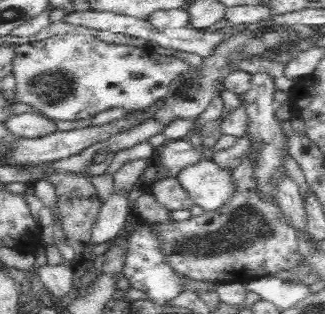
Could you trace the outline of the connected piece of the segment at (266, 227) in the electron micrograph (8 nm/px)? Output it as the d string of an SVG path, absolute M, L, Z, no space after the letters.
M250 145L251 147L249 148L249 152L246 155L246 158L244 159L244 163L239 166L239 167L235 167L235 169L229 170L229 176L232 178L232 186L233 186L233 191L231 194L231 197L224 203L221 204L221 207L218 207L216 210L211 210L211 211L206 211L204 212L202 215L200 216L193 216L191 217L191 219L187 219L187 221L181 221L181 222L173 222L173 223L165 223L165 225L153 225L153 230L155 230L155 232L157 232L157 236L159 236L159 238L161 238L161 250L163 250L165 252L165 256L167 256L167 260L169 260L169 264L171 264L171 266L173 266L173 270L179 272L179 274L182 275L182 277L187 277L190 279L193 279L195 281L203 281L203 280L211 280L212 282L217 281L217 283L220 282L239 282L244 284L247 280L252 280L252 279L257 279L257 278L263 278L263 277L267 277L267 276L273 276L277 271L279 271L280 269L291 269L292 267L295 267L300 259L300 253L299 251L297 251L297 236L296 233L294 232L294 229L292 228L292 225L289 223L288 217L283 214L279 208L277 208L277 206L274 205L269 205L268 203L265 203L264 201L261 201L259 199L259 196L256 194L256 191L254 190L254 183L252 180L251 175L253 175L253 172L251 172L251 164L249 164L249 153L251 153L251 149L253 149L253 146Z

